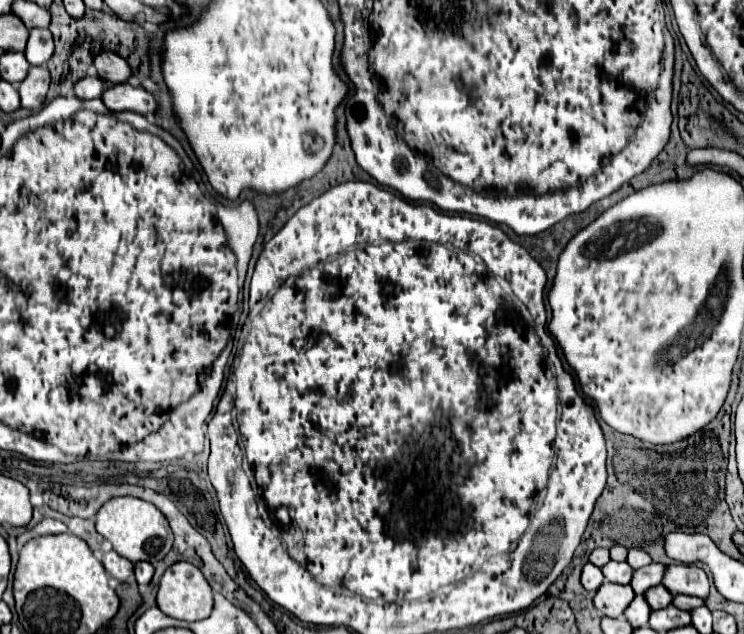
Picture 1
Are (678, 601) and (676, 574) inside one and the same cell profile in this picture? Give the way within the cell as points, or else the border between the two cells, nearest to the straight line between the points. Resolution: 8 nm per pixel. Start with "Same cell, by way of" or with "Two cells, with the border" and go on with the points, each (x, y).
Two cells, with the border (673, 595), (690, 595), (700, 597), (704, 600)

